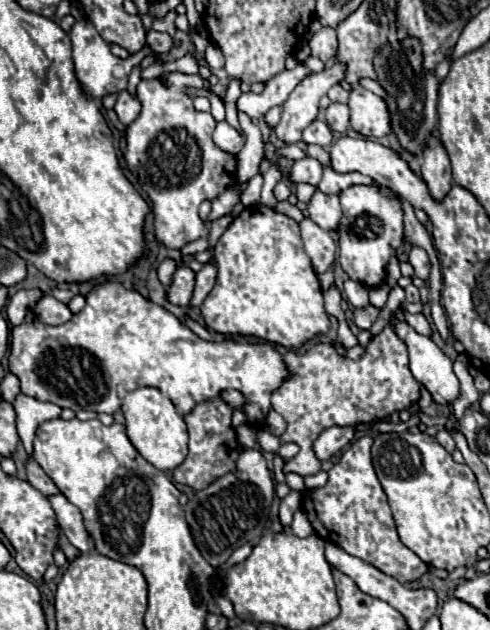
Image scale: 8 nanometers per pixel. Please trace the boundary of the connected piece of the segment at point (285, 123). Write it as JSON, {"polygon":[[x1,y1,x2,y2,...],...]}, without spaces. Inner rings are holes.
{"polygon":[[334,62,320,74,306,76,282,104,282,118,274,126,274,134,286,144,298,142,302,138,302,130,318,114,320,96,324,96,328,88,334,86,336,82,342,82,344,76,346,76,344,62]]}

